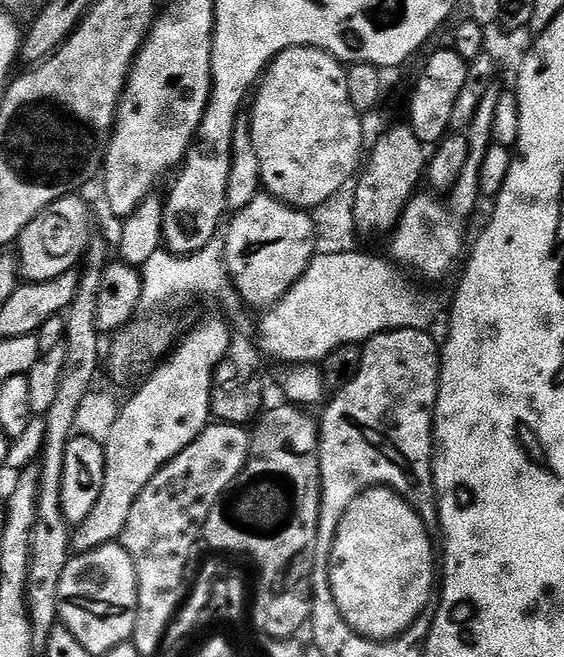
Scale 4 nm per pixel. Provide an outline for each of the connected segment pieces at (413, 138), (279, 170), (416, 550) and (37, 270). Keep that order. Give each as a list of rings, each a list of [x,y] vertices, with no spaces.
[[[406,124],[396,126],[386,131],[376,142],[369,158],[367,155],[365,164],[357,177],[356,183],[356,204],[355,204],[355,222],[358,230],[363,234],[384,234],[389,233],[395,228],[401,218],[405,207],[417,193],[420,180],[427,169],[428,152],[426,146]]]
[[[288,48],[284,52],[273,56],[272,63],[268,65],[262,79],[259,81],[258,89],[260,93],[251,101],[252,120],[250,119],[250,131],[254,142],[254,154],[258,154],[258,166],[260,167],[260,182],[263,191],[272,196],[275,200],[281,200],[284,204],[291,204],[293,208],[313,210],[320,203],[326,202],[328,198],[344,183],[351,181],[357,175],[362,164],[362,154],[364,148],[364,124],[361,113],[356,111],[356,107],[350,102],[350,90],[348,89],[348,73],[345,65],[337,60],[335,56],[324,52],[321,48]]]
[[[367,488],[350,502],[334,534],[328,555],[328,577],[332,597],[342,618],[359,636],[367,640],[392,640],[411,627],[434,596],[432,583],[438,580],[438,556],[432,553],[432,546],[434,540],[426,532],[422,518],[392,488]]]
[[[80,194],[63,196],[50,207],[41,210],[22,230],[18,241],[20,275],[25,281],[37,284],[50,282],[73,271],[83,261],[92,233],[92,212]]]

